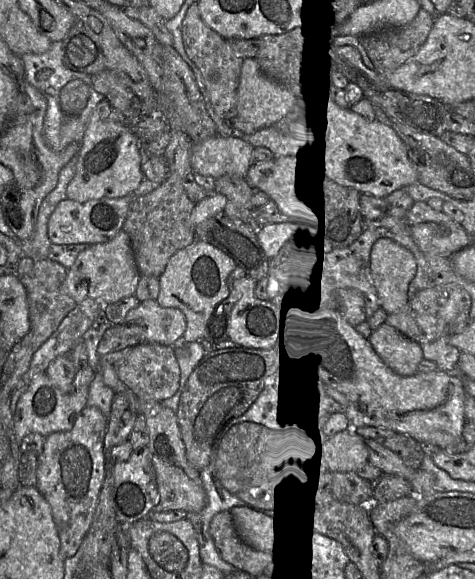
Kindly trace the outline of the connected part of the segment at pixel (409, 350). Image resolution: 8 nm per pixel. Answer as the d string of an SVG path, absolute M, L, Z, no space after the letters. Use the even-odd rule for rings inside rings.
M383 323L367 338L383 362L400 376L412 376L423 360L421 345Z

